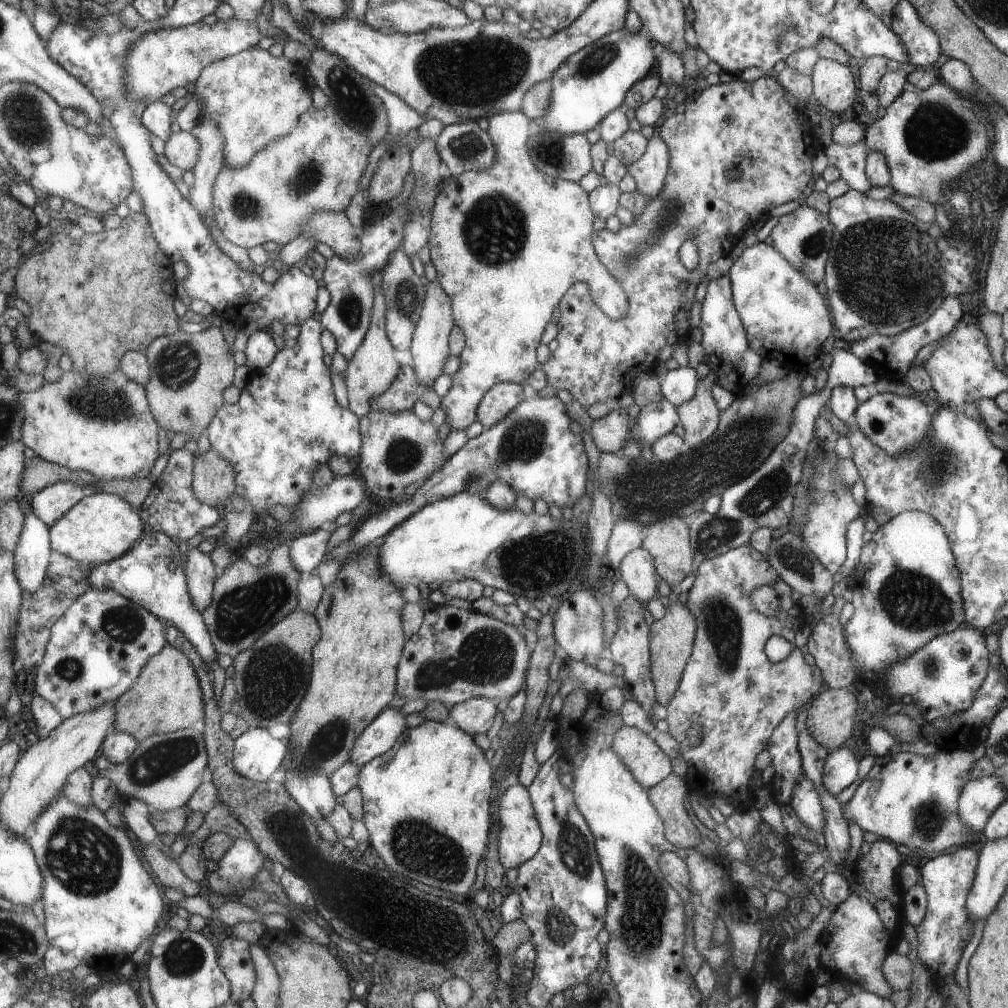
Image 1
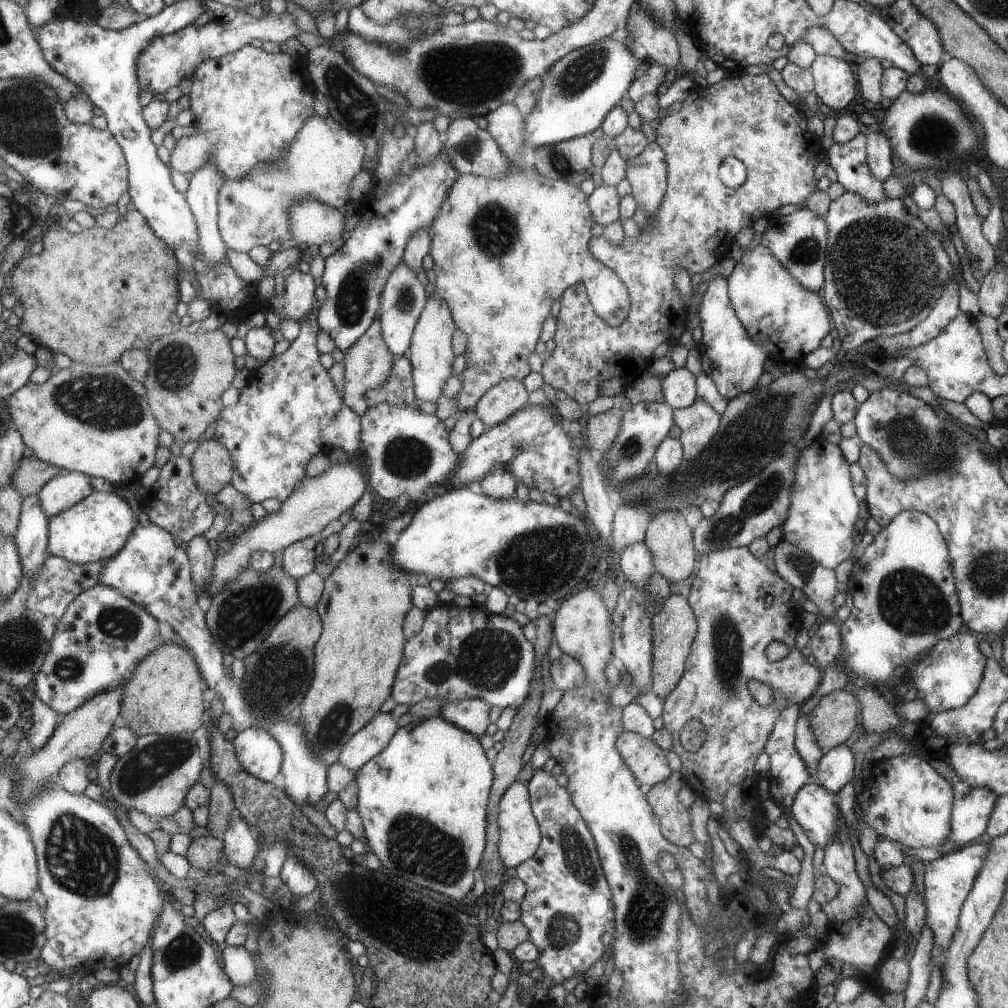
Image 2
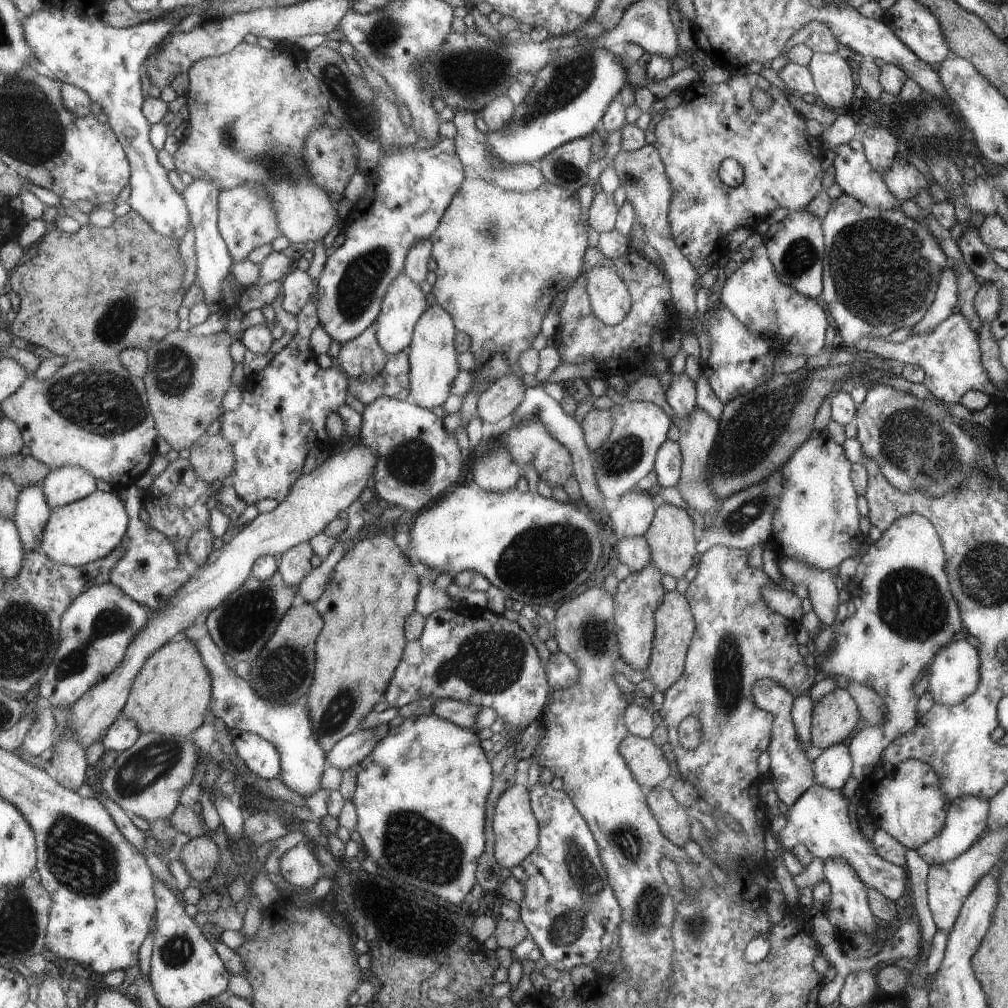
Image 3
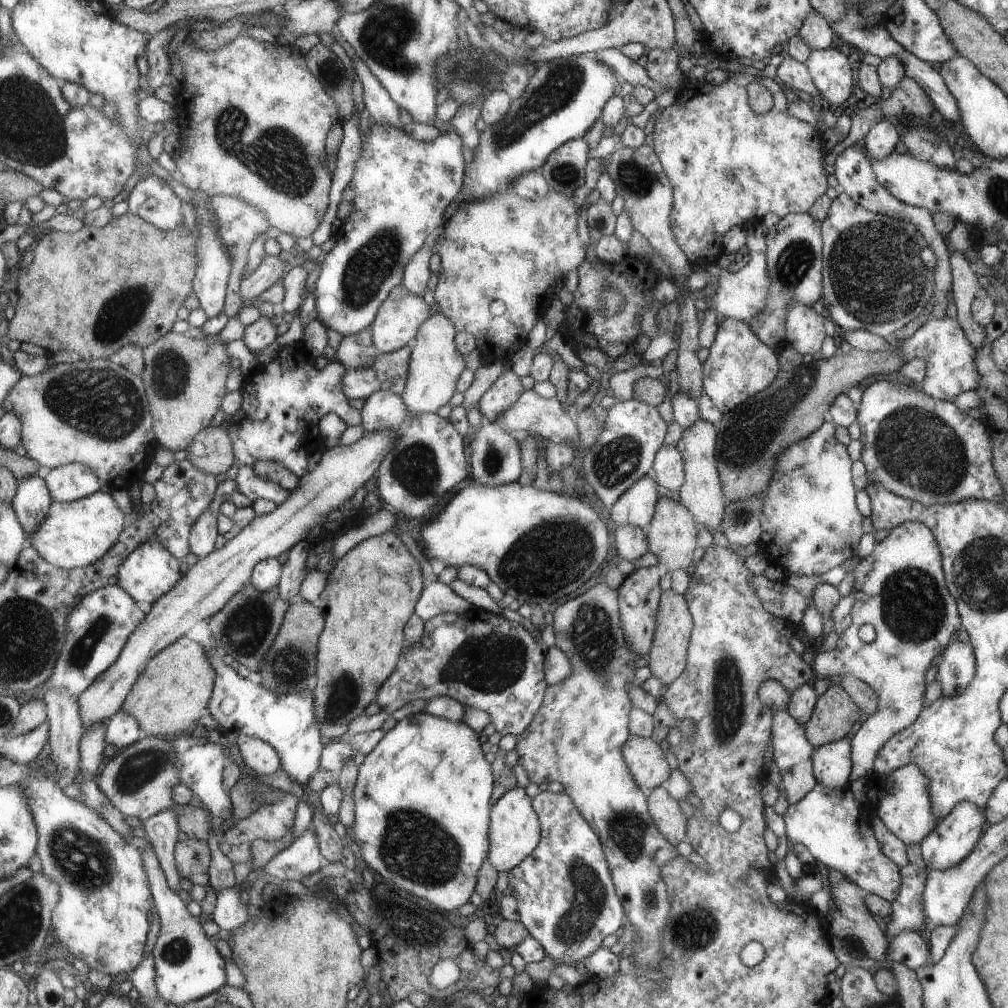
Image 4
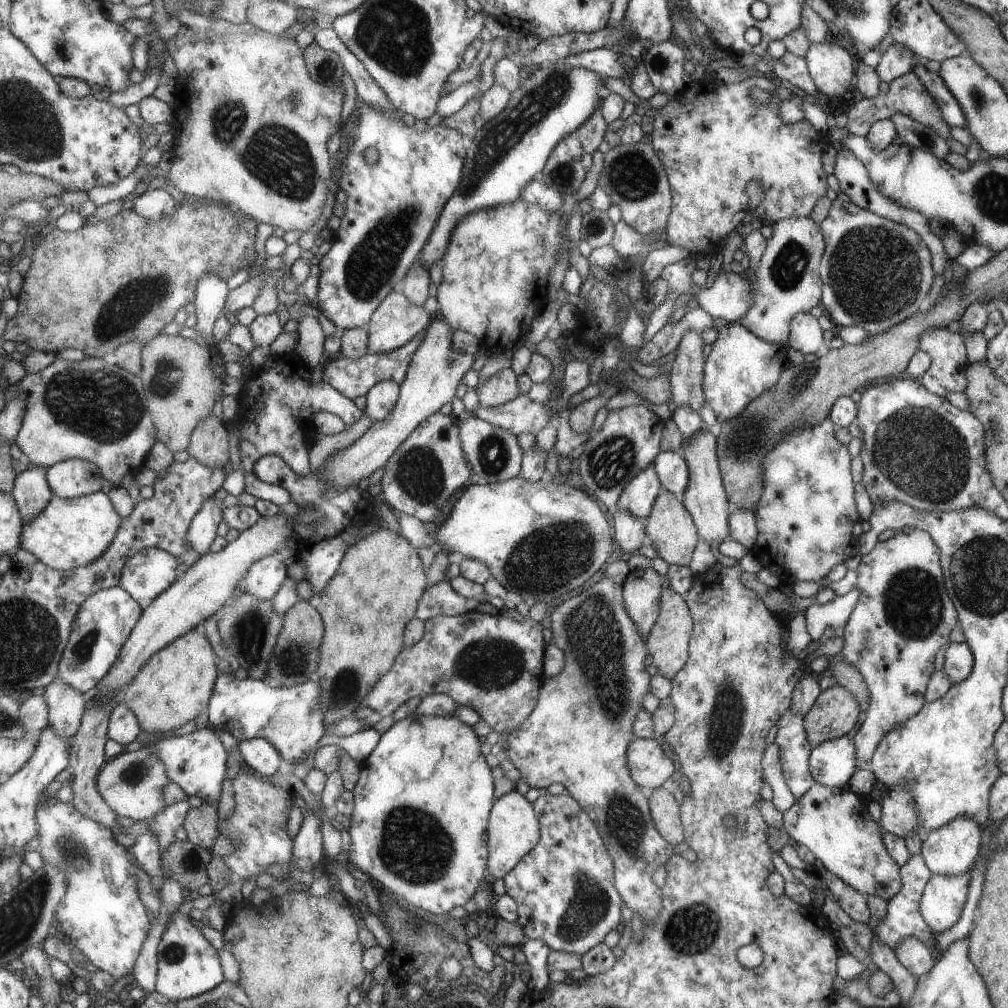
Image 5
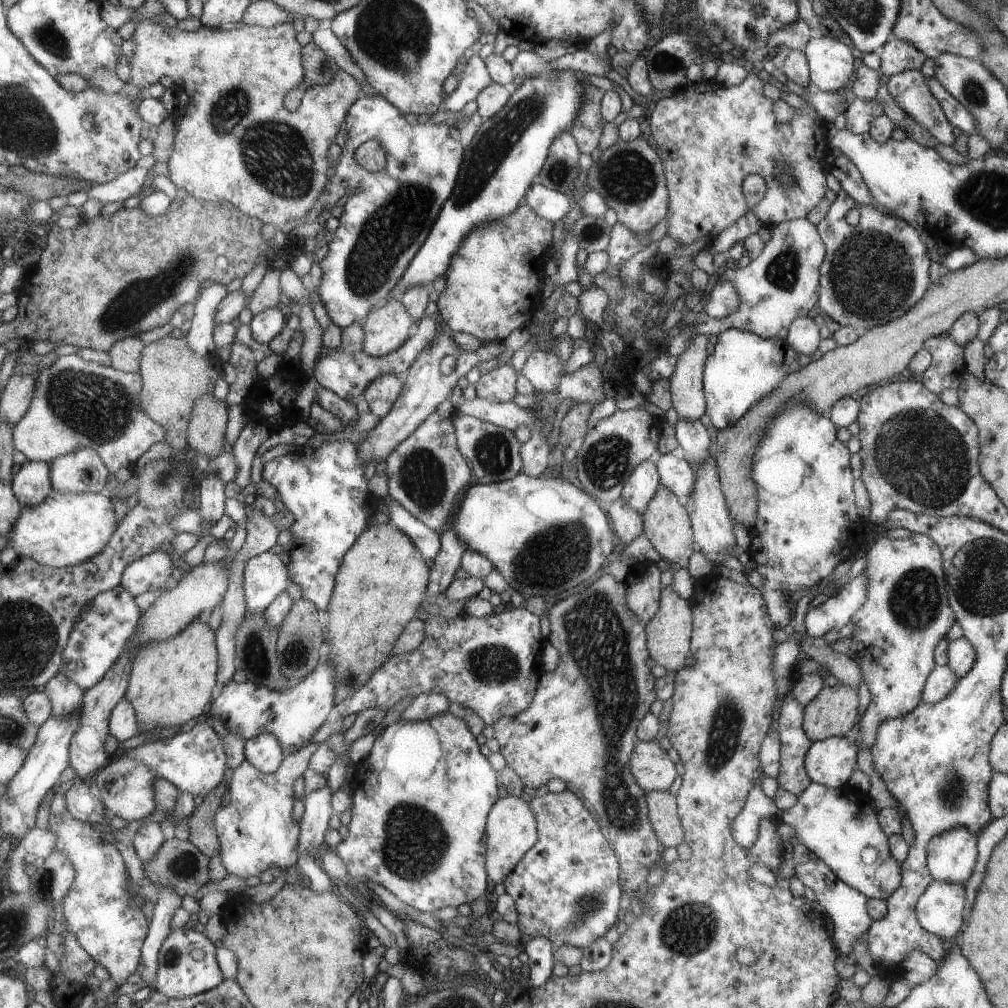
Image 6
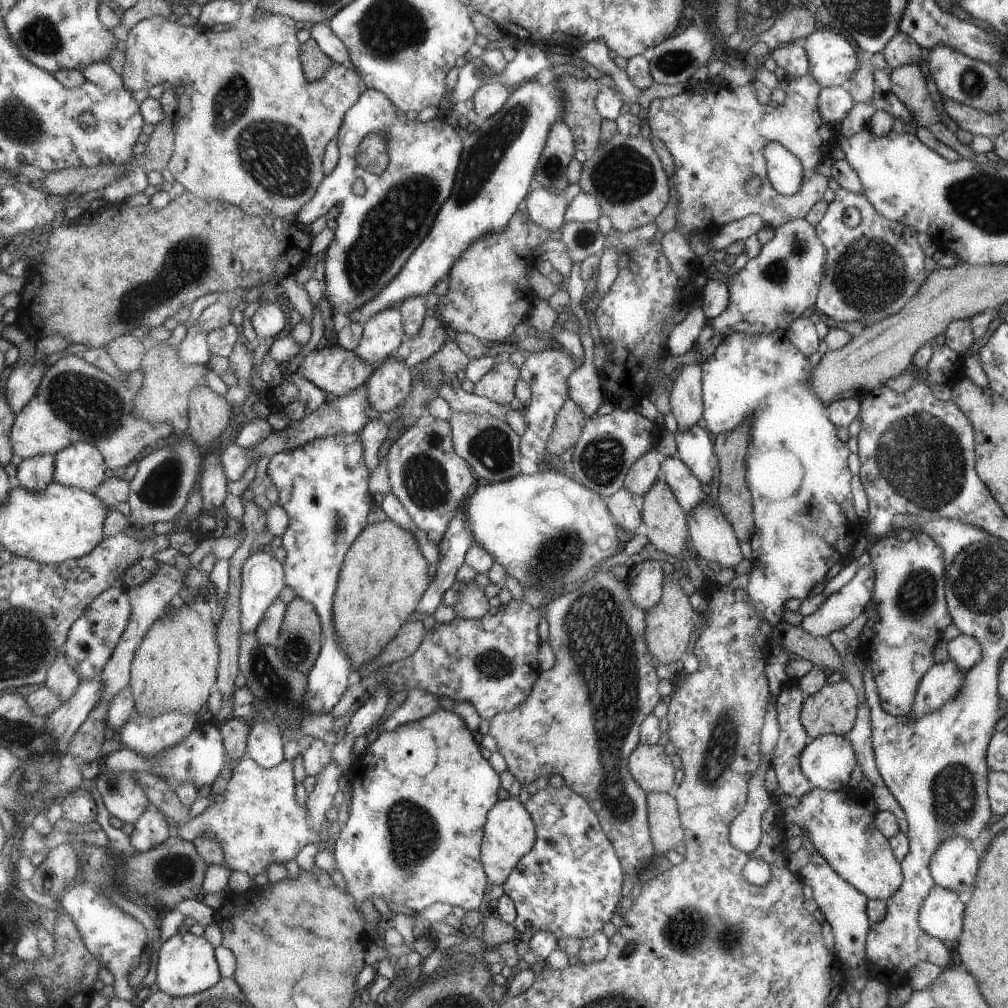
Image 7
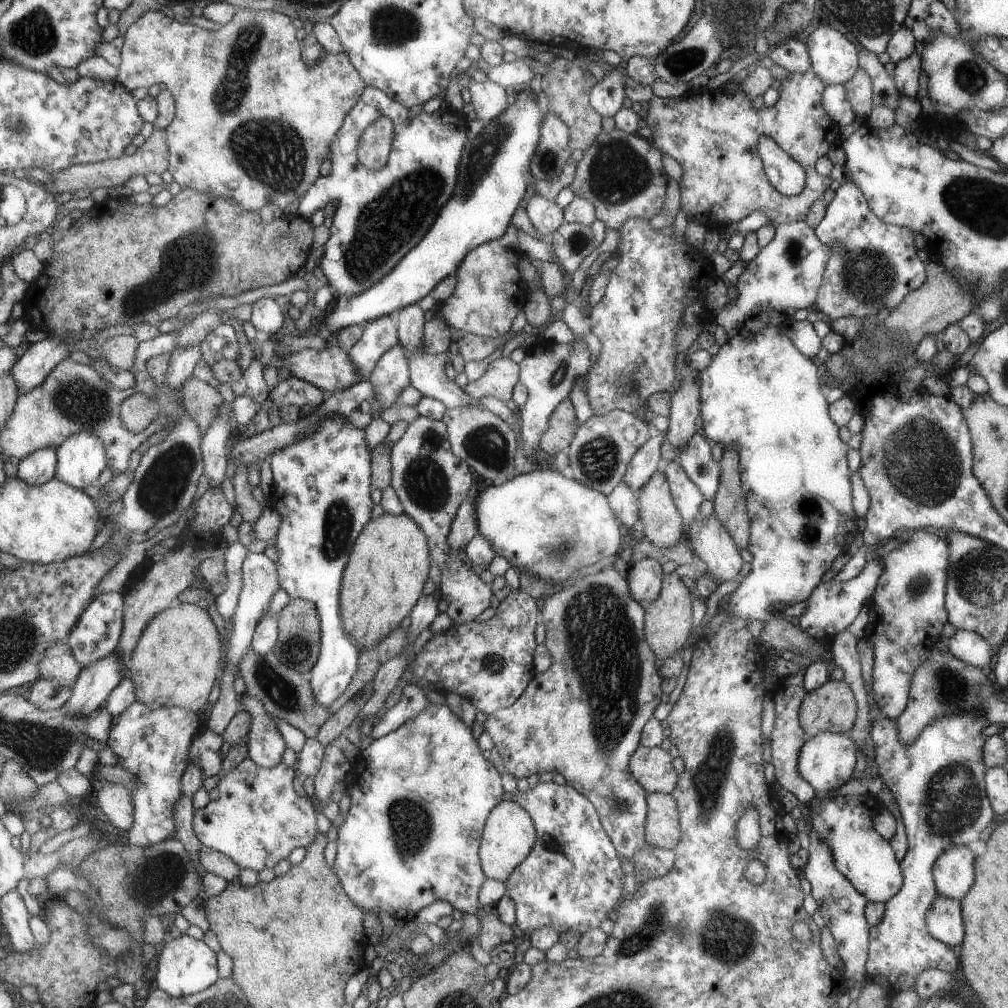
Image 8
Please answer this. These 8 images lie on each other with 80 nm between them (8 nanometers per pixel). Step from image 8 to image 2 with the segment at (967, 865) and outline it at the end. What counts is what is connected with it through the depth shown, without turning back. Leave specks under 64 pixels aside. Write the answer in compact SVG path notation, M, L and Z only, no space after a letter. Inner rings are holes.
M952 776L950 782L952 783L952 789L955 791L952 798L951 833L938 847L919 847L906 851L906 854L917 856L924 863L933 861L949 852L953 852L953 850L959 850L963 845L969 845L982 839L987 828L988 818L996 804L998 796L987 787L970 787L957 776Z

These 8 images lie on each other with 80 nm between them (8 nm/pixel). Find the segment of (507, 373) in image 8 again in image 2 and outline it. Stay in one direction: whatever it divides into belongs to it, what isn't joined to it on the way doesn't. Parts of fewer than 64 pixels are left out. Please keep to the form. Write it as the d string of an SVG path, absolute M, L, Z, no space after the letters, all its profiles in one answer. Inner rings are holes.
M507 379L497 383L476 406L476 416L488 427L505 422L529 402L530 392L517 379Z

